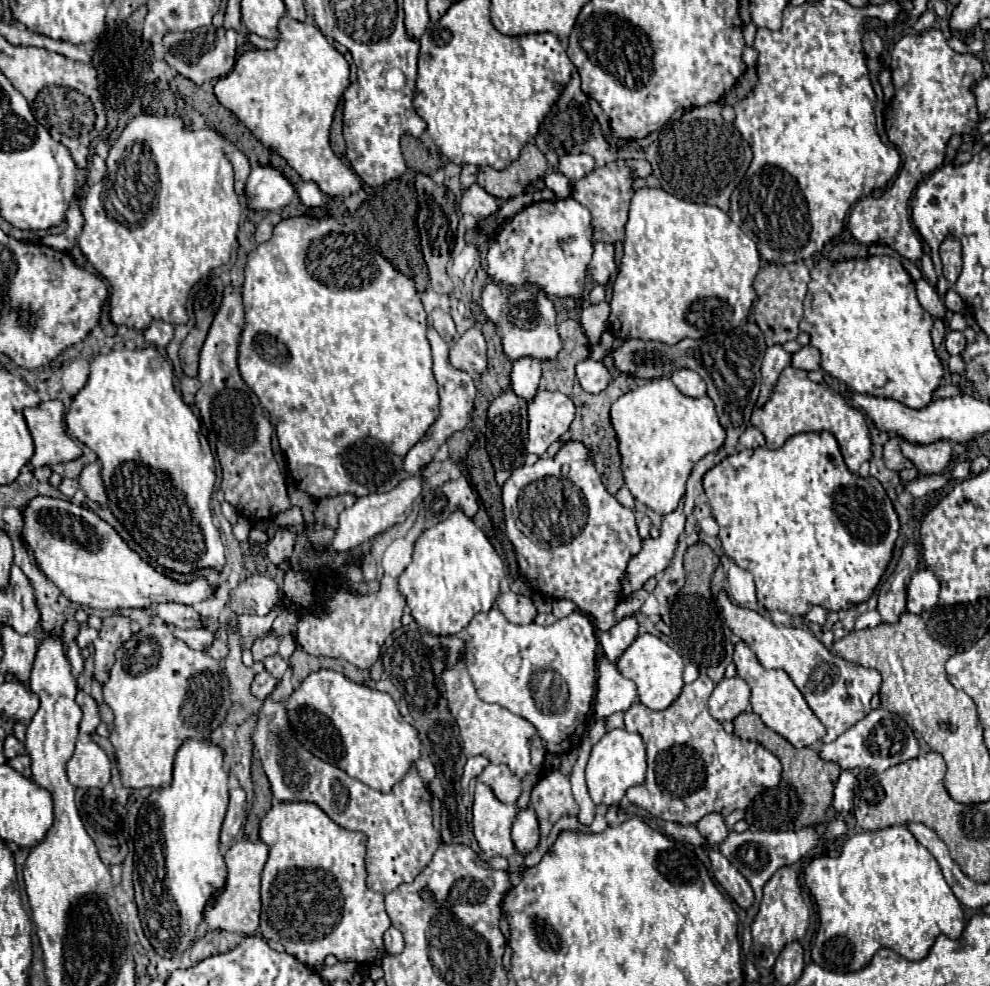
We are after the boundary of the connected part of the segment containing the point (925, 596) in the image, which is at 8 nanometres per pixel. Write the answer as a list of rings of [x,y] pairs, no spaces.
[[[920,569],[914,573],[908,591],[908,611],[910,613],[922,613],[926,609],[932,609],[938,603],[940,583],[936,575],[930,569]]]

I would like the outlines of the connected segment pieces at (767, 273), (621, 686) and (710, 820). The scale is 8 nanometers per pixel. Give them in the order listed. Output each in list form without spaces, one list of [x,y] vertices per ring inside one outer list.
[[[764,263],[754,279],[754,289],[758,301],[754,301],[754,319],[760,327],[766,345],[782,345],[786,341],[796,339],[798,335],[798,321],[802,319],[802,299],[806,297],[806,285],[810,281],[808,267],[804,263],[786,263],[774,265]]]
[[[600,659],[598,665],[598,679],[596,679],[596,697],[594,697],[594,711],[598,719],[610,717],[612,713],[626,711],[638,699],[634,681],[622,677],[606,659]]]
[[[708,813],[704,819],[698,821],[698,831],[702,837],[706,837],[706,847],[718,847],[730,833],[730,829],[724,823],[724,815],[720,813]]]

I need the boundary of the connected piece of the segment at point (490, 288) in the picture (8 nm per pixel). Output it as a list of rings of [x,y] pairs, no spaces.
[[[490,279],[482,289],[482,309],[490,321],[498,323],[498,317],[502,313],[502,303],[504,303],[502,285],[498,285]]]

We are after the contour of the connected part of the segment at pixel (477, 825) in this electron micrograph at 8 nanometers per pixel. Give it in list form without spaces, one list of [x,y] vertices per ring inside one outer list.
[[[478,781],[474,791],[474,837],[484,851],[484,857],[490,859],[494,855],[510,857],[516,847],[510,839],[510,827],[518,813],[516,805],[502,803],[492,789]]]

